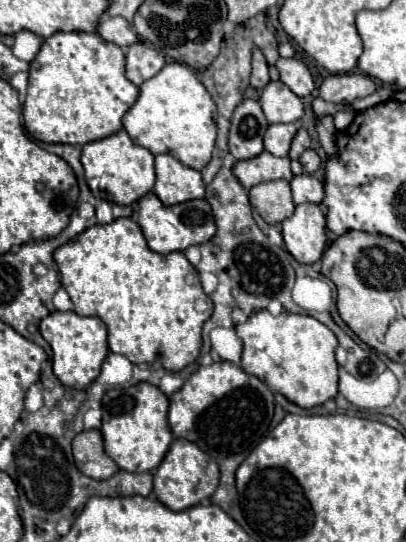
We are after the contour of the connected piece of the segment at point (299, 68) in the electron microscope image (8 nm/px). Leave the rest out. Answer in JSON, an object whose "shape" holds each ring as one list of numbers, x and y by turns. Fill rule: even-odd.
{"shape":[[280,57,276,63,276,69,280,73,280,81,284,85,288,85,292,93,296,93,298,97,306,97,312,93,312,89,314,89,312,75,310,75,308,67,304,63,300,63,298,59]]}

